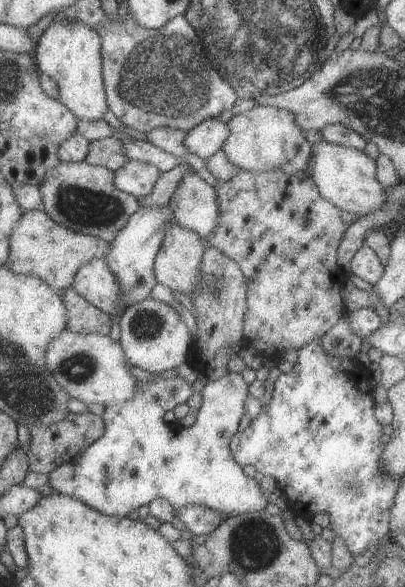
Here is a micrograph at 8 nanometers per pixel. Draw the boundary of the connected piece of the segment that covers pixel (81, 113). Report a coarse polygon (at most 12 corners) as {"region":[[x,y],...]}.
{"region":[[56,17],[36,42],[40,72],[78,119],[108,104],[100,34]]}

